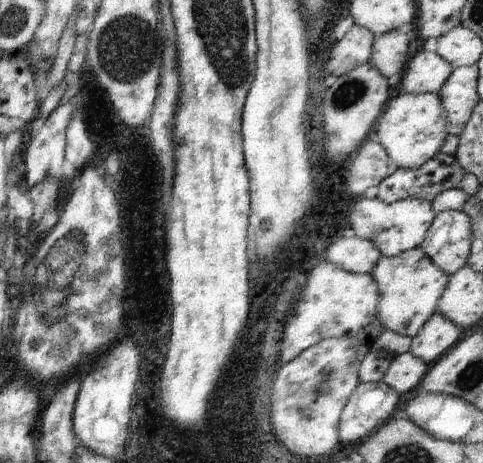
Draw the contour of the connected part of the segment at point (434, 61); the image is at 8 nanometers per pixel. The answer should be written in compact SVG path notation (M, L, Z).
M419 51L409 59L400 76L403 92L424 94L438 93L444 86L453 66L434 51Z

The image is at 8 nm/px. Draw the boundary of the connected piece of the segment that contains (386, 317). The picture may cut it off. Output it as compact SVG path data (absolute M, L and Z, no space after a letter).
M420 247L395 257L380 256L369 274L375 280L379 294L375 317L386 331L407 337L416 336L420 327L436 312L438 299L449 279Z

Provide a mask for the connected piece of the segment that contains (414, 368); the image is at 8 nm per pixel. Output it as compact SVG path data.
M412 353L395 356L382 377L382 382L391 386L399 394L406 394L420 384L422 378L432 364L426 364Z

